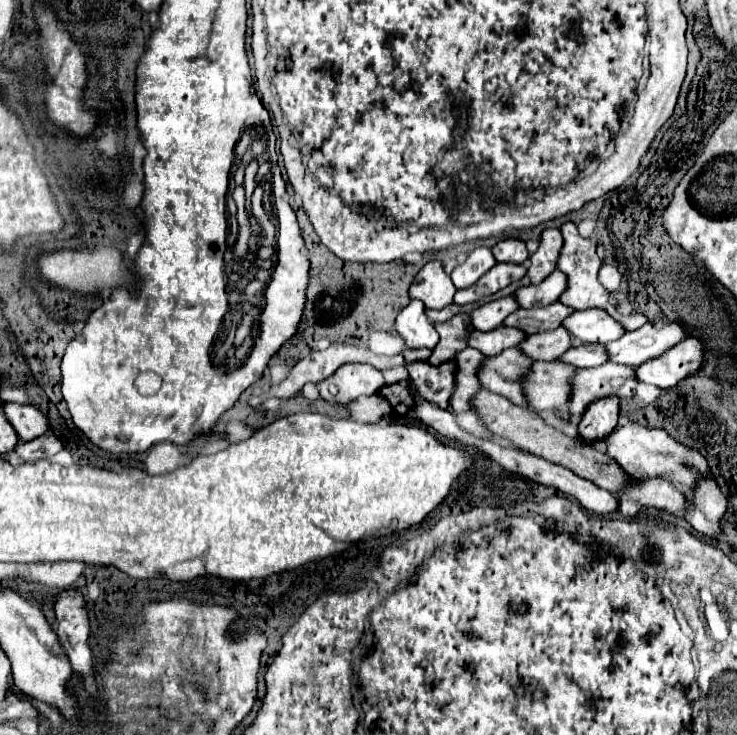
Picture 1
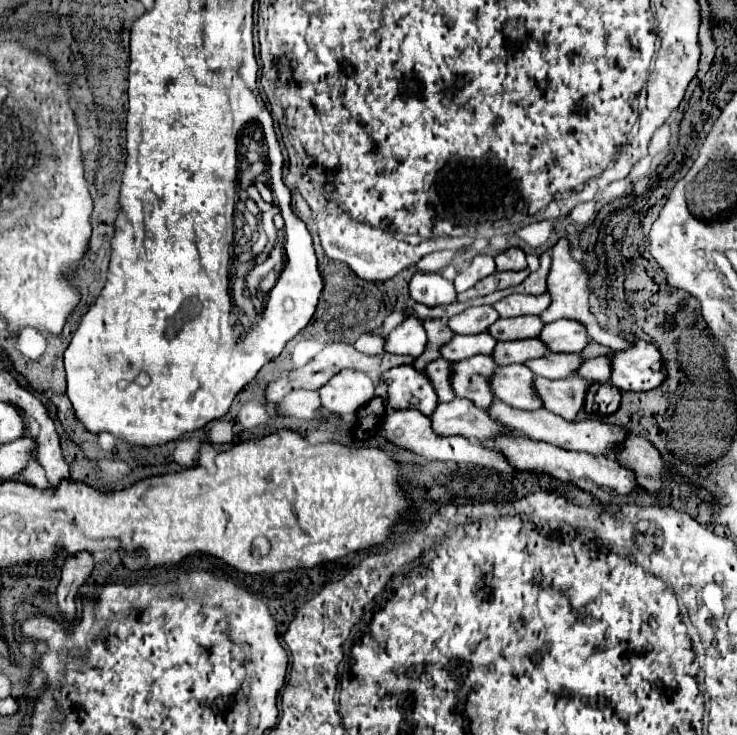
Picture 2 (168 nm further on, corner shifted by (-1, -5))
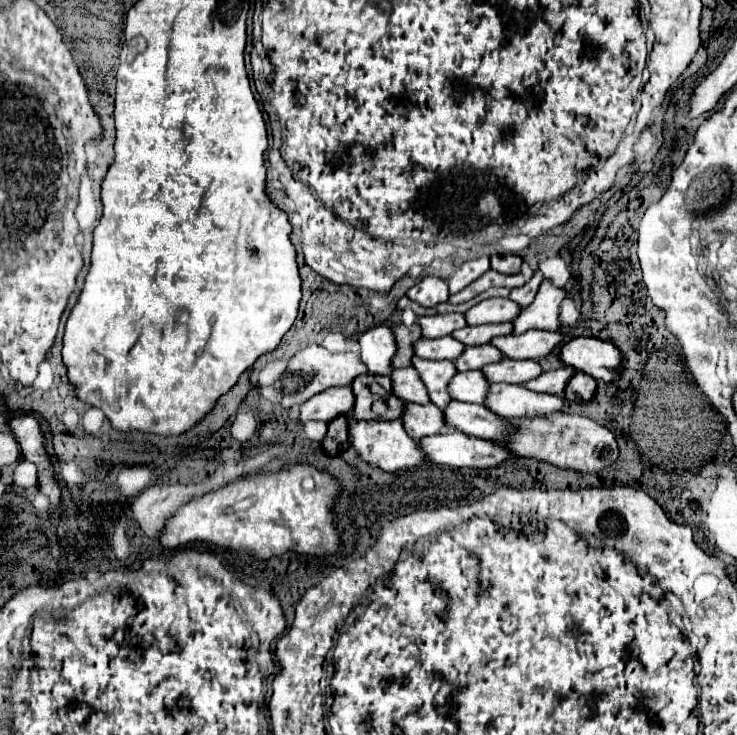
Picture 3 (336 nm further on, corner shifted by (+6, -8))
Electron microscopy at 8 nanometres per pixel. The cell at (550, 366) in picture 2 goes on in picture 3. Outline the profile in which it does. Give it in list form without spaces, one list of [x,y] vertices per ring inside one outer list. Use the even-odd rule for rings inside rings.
[[[500,360],[494,364],[486,364],[482,374],[490,384],[506,382],[506,384],[524,384],[534,376],[542,374],[542,368],[536,360]]]

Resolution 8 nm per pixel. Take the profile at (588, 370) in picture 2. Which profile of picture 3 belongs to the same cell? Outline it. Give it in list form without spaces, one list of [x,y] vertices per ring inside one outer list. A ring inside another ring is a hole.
[[[560,368],[560,370],[550,370],[542,372],[542,376],[528,380],[524,388],[534,390],[534,392],[546,392],[546,394],[556,394],[562,396],[562,388],[566,386],[566,380],[570,378],[570,372],[576,372],[574,368]]]

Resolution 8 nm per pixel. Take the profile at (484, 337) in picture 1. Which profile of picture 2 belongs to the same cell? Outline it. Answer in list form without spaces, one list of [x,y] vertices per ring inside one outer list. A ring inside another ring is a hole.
[[[487,331],[477,335],[455,335],[453,341],[441,349],[441,355],[447,361],[461,361],[475,355],[491,355],[495,345],[497,339]]]

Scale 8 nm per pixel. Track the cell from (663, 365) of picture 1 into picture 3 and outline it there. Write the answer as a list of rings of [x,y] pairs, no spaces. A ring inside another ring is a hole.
[[[572,338],[568,342],[562,344],[562,348],[558,350],[558,358],[566,364],[572,366],[596,380],[614,380],[614,372],[618,372],[618,348],[614,348],[614,344],[598,340],[598,338]]]

